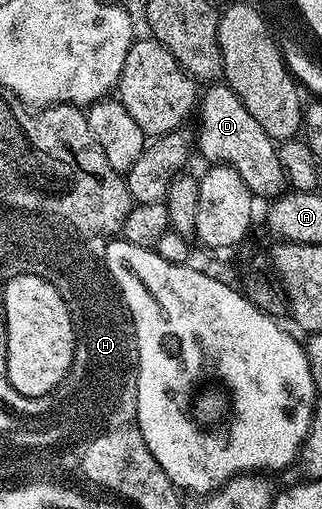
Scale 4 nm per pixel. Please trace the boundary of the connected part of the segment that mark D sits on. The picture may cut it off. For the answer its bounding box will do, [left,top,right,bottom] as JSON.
[197,82,288,202]

